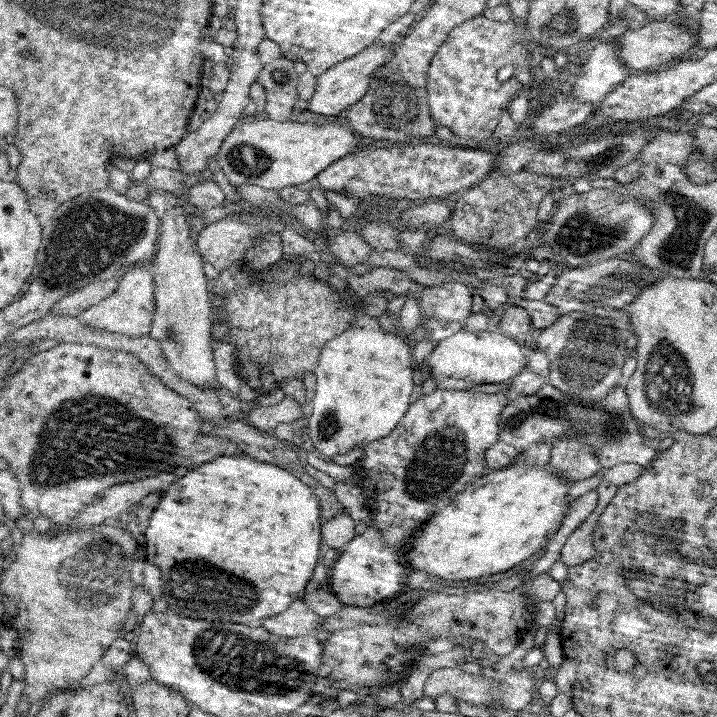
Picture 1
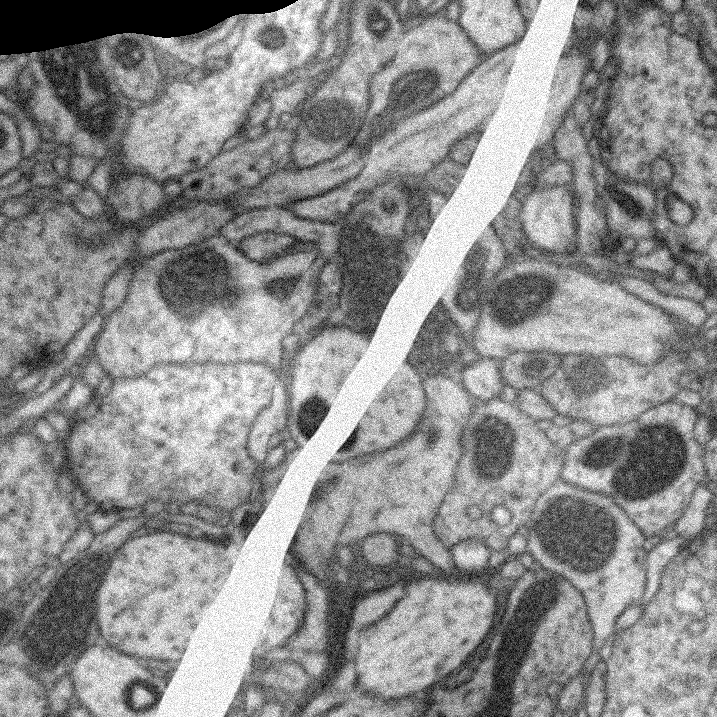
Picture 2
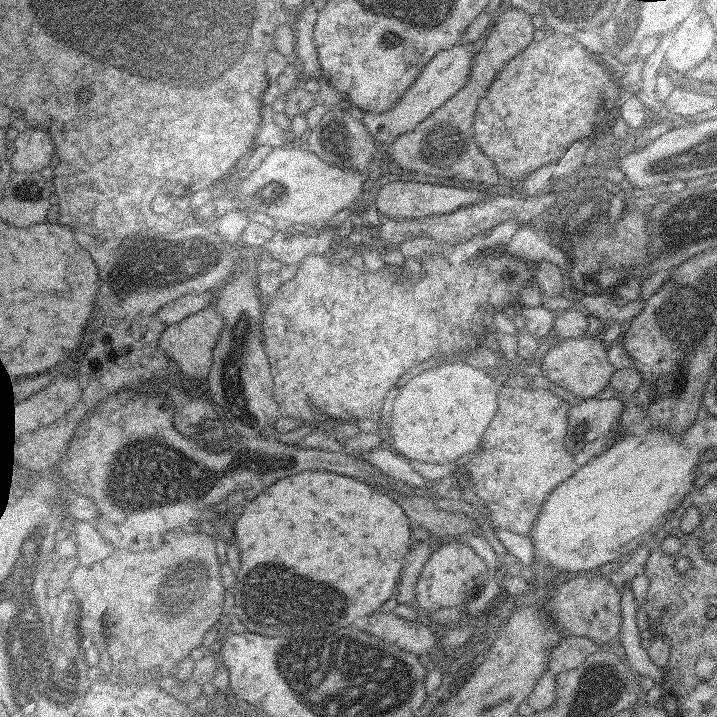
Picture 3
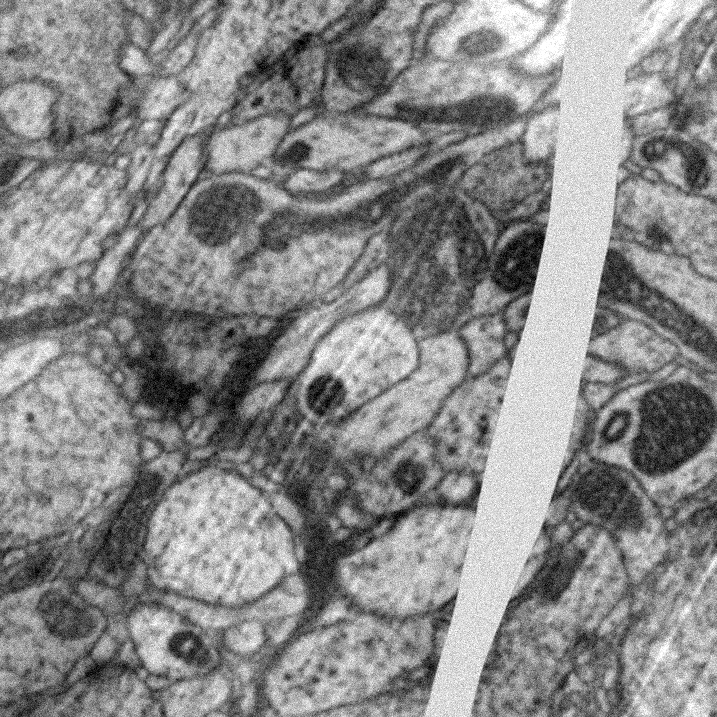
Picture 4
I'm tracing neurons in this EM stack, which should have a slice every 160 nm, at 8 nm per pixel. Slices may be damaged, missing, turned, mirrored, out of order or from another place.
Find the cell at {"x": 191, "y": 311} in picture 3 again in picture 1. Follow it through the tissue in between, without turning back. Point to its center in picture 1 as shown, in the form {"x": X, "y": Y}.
{"x": 72, "y": 306}

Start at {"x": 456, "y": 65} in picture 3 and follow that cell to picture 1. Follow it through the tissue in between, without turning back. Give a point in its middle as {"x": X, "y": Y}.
{"x": 346, "y": 84}

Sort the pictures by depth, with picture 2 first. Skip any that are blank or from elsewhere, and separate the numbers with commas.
2, 4, 1, 3

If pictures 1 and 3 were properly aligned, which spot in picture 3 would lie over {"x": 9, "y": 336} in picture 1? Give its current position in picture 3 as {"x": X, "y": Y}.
{"x": 61, "y": 373}

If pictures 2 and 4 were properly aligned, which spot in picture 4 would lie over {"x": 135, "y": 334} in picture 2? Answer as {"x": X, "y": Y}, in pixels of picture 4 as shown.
{"x": 157, "y": 269}

